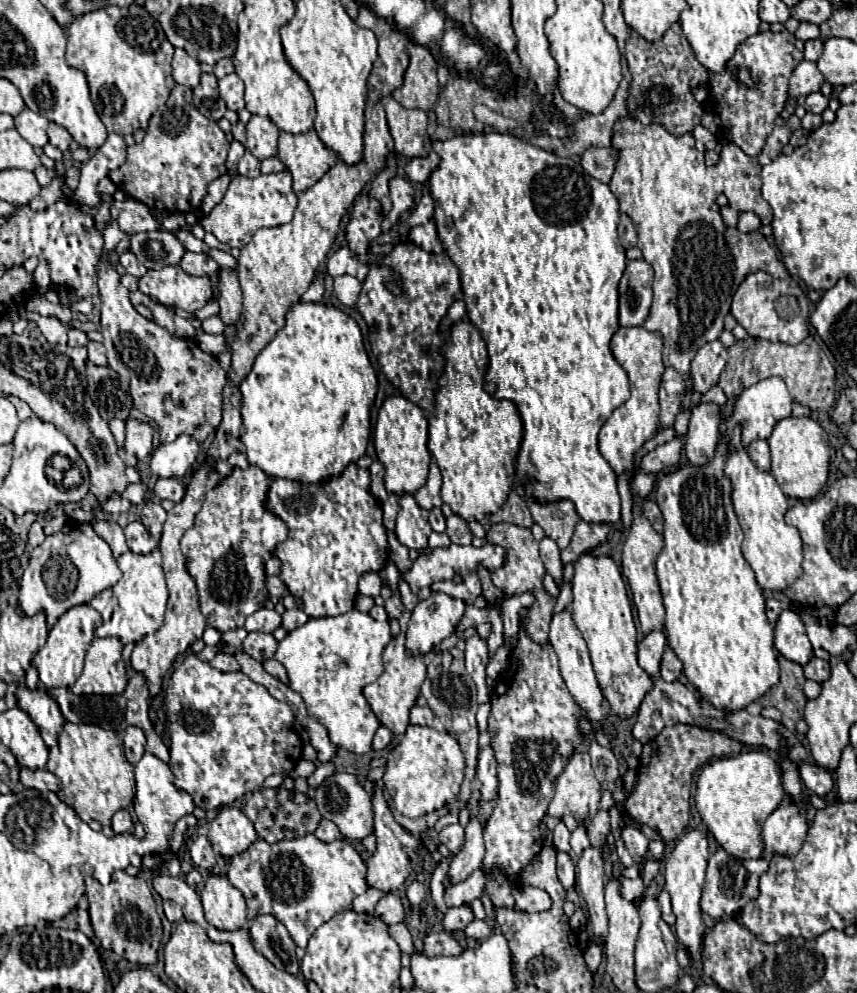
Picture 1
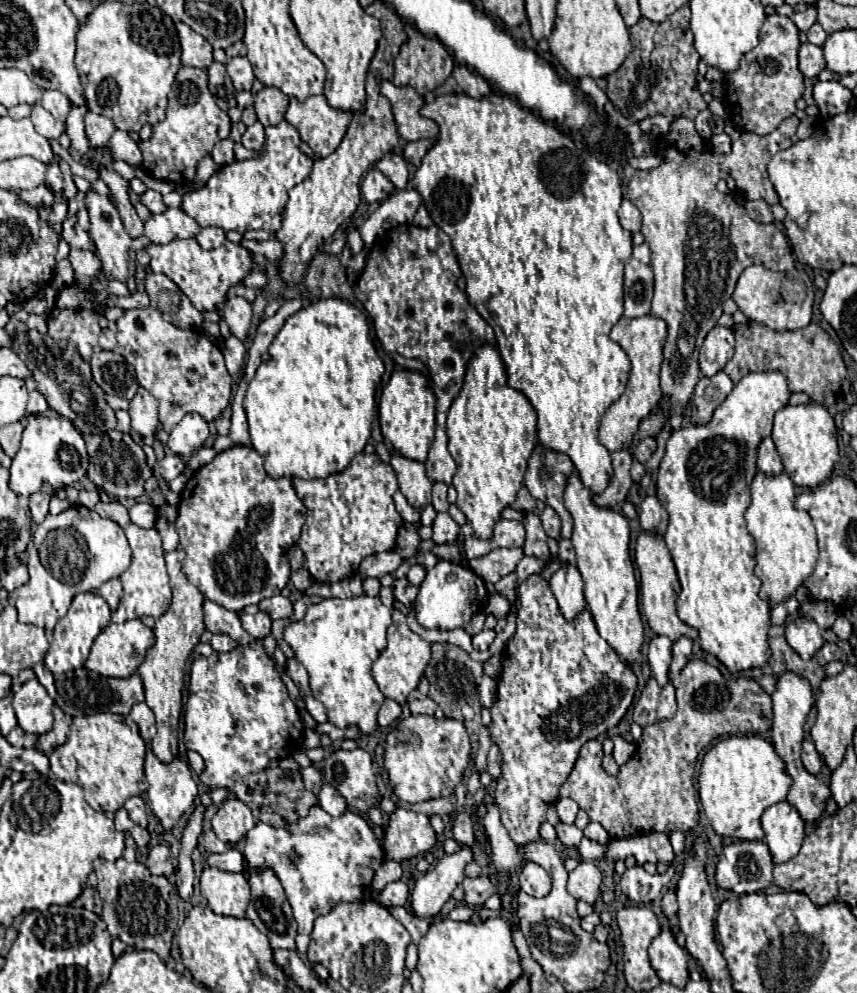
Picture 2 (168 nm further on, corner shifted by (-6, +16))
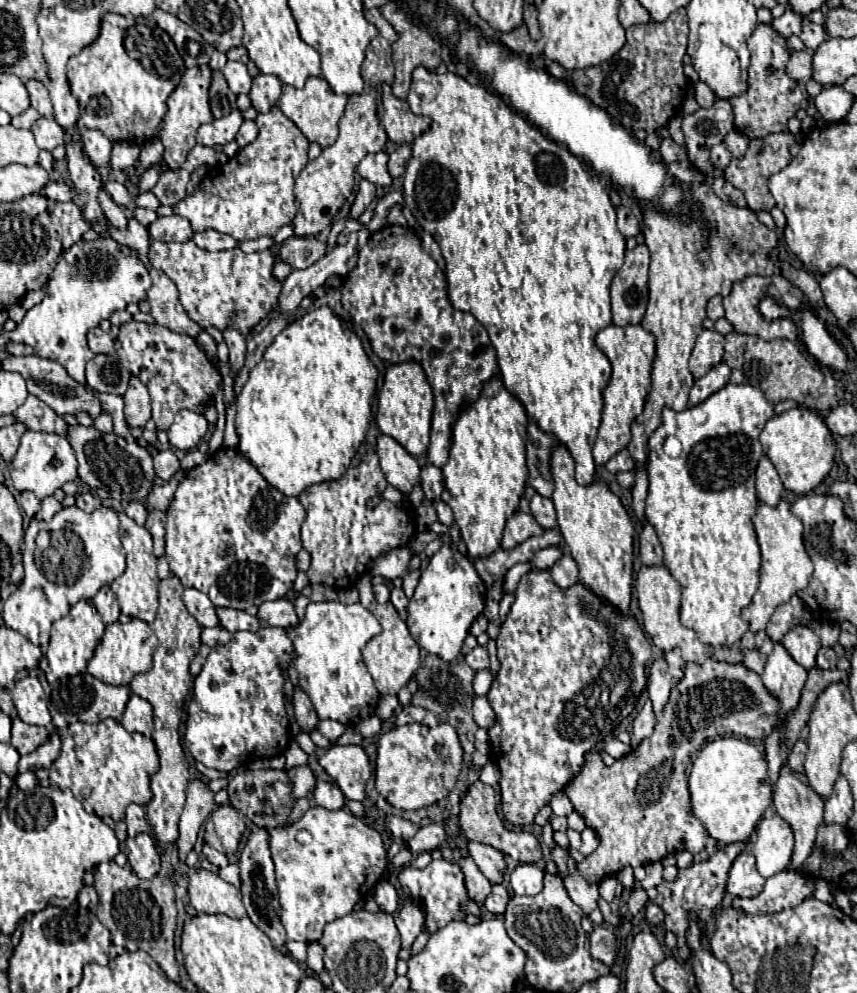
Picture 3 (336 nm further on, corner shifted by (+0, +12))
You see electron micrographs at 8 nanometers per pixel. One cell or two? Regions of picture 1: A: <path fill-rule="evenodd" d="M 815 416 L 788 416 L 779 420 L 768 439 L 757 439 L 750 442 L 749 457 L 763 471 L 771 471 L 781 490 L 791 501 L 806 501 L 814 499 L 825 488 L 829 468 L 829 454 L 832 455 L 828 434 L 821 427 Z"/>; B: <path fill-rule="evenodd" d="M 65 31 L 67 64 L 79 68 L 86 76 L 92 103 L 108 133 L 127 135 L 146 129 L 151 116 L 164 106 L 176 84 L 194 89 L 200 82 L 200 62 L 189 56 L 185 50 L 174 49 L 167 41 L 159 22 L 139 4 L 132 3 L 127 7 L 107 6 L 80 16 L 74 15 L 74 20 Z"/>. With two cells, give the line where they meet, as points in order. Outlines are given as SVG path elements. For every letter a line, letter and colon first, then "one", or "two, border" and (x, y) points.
A: two, border (767, 439), (769, 455), (770, 470)
B: two, border (174, 49), (171, 61), (171, 76), (176, 83)

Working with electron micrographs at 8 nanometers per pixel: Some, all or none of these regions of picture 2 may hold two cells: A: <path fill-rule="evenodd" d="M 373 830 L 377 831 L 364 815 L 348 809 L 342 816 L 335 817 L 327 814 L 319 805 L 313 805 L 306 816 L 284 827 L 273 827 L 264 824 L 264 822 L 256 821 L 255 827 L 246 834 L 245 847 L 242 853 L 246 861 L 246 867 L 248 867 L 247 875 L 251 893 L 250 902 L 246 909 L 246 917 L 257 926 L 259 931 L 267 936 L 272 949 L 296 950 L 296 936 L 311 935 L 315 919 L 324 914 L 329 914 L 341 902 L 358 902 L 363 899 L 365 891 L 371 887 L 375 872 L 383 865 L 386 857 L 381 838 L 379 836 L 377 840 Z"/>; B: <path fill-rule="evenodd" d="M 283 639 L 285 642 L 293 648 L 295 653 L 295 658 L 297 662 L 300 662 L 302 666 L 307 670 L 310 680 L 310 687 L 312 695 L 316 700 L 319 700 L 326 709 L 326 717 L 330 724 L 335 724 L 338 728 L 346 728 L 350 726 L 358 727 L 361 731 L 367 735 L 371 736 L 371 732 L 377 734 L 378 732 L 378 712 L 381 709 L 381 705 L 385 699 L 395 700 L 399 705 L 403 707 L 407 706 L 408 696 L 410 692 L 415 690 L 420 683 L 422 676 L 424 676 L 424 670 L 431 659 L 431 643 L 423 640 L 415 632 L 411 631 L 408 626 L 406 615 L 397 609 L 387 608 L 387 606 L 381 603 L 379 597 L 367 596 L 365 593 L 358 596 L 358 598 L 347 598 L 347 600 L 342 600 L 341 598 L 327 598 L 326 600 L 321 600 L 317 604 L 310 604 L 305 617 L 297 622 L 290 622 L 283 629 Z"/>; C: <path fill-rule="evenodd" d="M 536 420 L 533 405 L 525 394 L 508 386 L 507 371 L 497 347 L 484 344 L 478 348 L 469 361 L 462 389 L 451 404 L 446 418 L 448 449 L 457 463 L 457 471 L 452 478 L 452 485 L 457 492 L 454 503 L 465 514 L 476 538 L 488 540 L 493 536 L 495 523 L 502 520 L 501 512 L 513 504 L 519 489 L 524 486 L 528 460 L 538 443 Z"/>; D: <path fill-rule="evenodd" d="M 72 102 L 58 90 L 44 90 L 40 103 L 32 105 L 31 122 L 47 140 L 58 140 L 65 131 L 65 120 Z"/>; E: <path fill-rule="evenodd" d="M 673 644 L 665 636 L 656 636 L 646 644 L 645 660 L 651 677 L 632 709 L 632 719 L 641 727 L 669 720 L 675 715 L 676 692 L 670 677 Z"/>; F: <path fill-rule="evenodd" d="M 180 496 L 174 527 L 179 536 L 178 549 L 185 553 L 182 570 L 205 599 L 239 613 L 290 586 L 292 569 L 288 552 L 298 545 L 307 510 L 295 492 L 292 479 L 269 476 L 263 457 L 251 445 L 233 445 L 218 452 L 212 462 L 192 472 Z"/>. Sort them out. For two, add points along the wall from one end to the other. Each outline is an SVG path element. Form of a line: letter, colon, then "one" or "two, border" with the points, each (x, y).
A: two, border (247, 873), (256, 867), (264, 866), (274, 871), (296, 921), (298, 934)
B: two, border (392, 609), (391, 623), (386, 632), (386, 644), (371, 664), (372, 677), (386, 698)
C: one
D: two, border (40, 102), (54, 117), (63, 123)
E: two, border (651, 676), (661, 687), (670, 679)
F: one

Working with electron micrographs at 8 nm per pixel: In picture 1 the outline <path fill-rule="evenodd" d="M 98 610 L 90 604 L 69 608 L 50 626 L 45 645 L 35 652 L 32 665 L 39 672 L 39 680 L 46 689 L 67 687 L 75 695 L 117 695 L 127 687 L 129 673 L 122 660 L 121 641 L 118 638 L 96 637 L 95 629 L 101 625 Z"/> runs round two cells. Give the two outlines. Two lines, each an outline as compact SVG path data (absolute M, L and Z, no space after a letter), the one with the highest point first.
M88 603L79 604L69 608L51 624L45 645L38 648L32 659L32 665L39 672L39 680L46 689L61 687L72 689L77 678L83 673L86 651L93 637L96 637L95 629L101 625L102 615Z
M93 637L84 659L83 673L72 686L75 695L117 695L127 687L129 673L118 638Z

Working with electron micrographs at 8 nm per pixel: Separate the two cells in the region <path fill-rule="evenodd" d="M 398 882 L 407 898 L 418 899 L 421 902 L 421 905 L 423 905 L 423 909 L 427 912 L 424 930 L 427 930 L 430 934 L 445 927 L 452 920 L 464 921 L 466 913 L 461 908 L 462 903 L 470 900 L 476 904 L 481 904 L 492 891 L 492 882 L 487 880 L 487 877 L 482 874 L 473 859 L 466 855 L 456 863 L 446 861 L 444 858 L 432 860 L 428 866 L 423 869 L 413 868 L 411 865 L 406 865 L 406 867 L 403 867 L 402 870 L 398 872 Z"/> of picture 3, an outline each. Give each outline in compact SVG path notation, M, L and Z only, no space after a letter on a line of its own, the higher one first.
M464 855L456 864L463 871L468 899L476 904L484 902L492 891L492 882L487 880L471 857Z
M432 860L423 869L406 865L398 872L398 882L407 898L418 899L427 912L424 930L430 934L445 927L452 920L464 921L466 913L462 910L462 903L468 901L467 890L464 883L464 874L456 863L444 860Z

